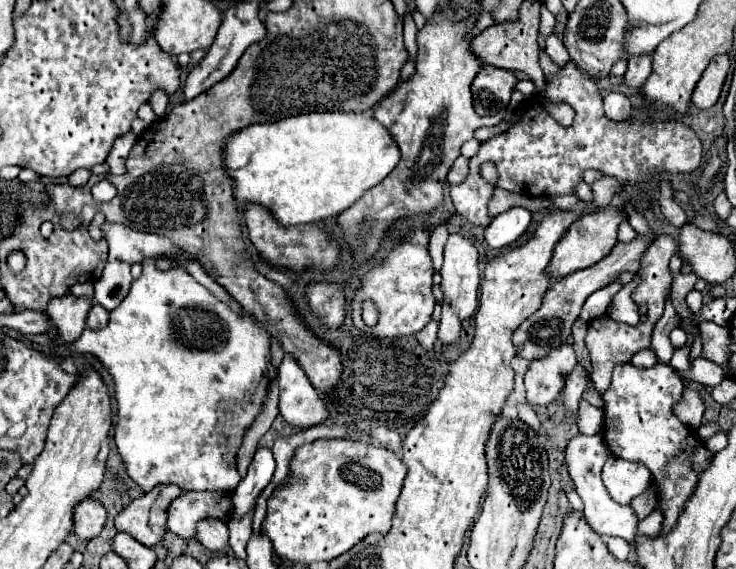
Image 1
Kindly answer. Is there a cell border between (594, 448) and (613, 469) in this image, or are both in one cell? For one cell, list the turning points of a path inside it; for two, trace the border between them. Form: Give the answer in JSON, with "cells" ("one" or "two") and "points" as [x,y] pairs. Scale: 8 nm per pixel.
{"cells":"two","points":[[611,455],[608,456],[603,467],[601,473],[602,482],[614,502],[622,506],[630,505]]}

